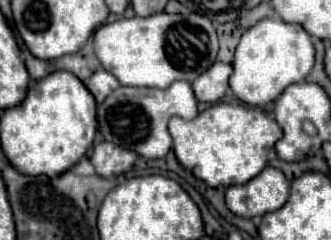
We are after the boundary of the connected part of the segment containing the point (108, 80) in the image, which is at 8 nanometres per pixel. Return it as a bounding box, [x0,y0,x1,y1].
[88,70,120,104]

